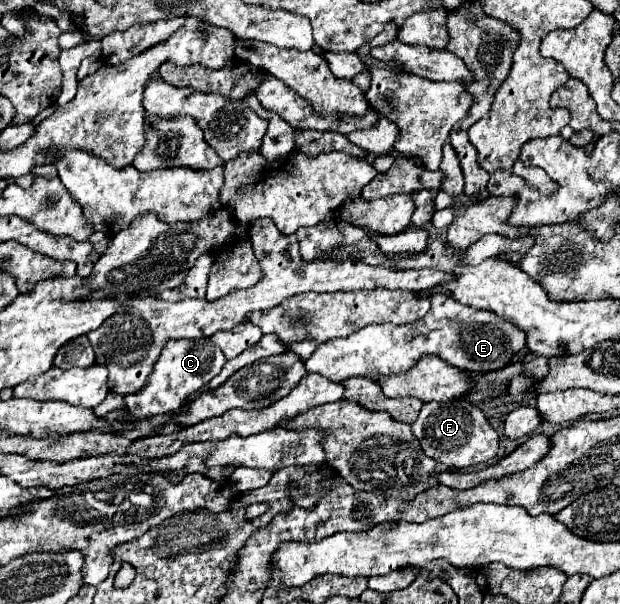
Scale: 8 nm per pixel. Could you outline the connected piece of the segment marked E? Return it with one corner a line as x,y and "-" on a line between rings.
432,292
428,298
430,298
430,304
432,304
430,312
424,318
412,322
412,324
374,323
372,326
364,326
362,330
354,332
350,338
334,338
334,340
328,340
328,342
320,344
312,352
312,356
304,362
306,370
308,372
318,372
332,382
342,382
342,380
348,380
348,378
354,378
354,376
366,376
366,378
370,378
378,384
382,376
396,376
396,374
408,372
422,356
430,356
430,354
440,356
442,360
446,360
446,362
450,362
456,368
466,370
466,372
488,372
488,370
496,370
496,368
506,366
526,346
524,332
520,332
514,324
498,318
494,312
464,306
458,300
454,300
452,296
442,294
442,292

